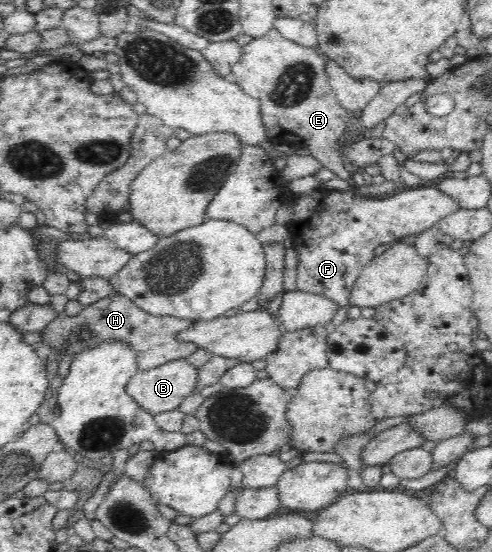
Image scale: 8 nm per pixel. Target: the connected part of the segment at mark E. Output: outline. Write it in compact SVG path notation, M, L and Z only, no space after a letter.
M273 27L265 36L254 38L242 47L241 58L232 66L230 79L241 86L245 94L260 103L261 117L268 131L267 138L273 144L286 143L309 148L311 155L321 162L324 168L335 172L337 178L351 181L352 173L345 171L343 167L345 157L339 140L352 127L352 114L338 103L328 82L325 59L319 55L318 49L291 42Z

